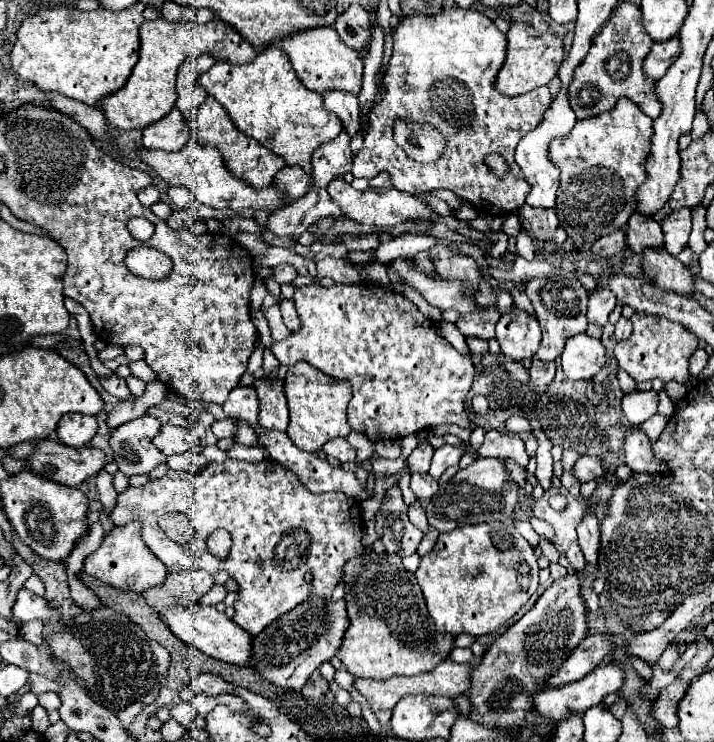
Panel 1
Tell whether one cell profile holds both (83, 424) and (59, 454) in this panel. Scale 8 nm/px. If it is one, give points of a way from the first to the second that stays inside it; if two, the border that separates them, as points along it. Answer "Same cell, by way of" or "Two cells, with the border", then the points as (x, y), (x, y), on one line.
Two cells, with the border (54, 437), (54, 439), (58, 440), (60, 443), (63, 443), (68, 447), (75, 447), (76, 449), (85, 447), (86, 445), (90, 444)

